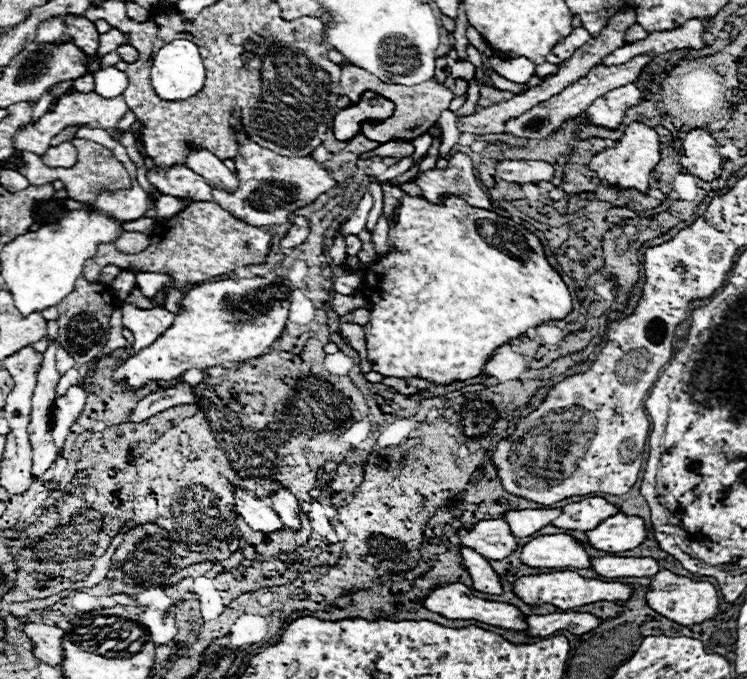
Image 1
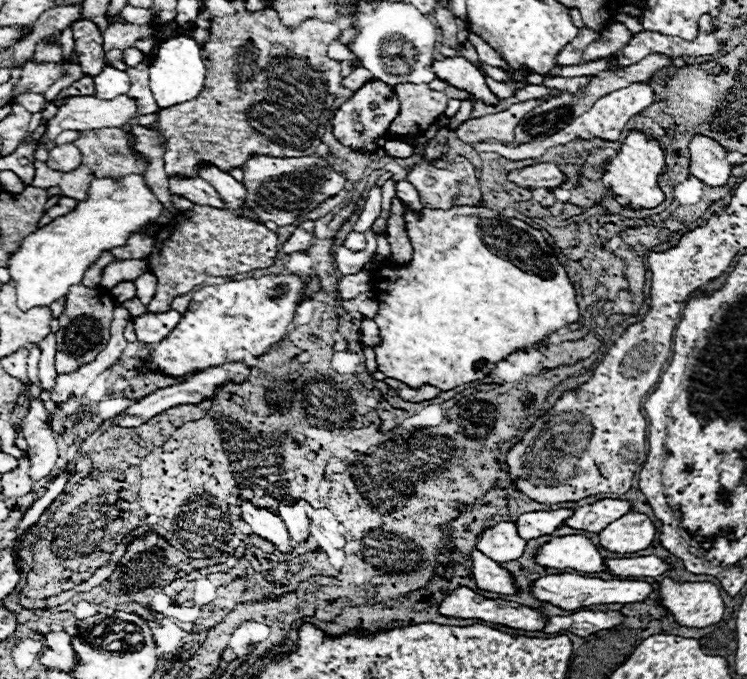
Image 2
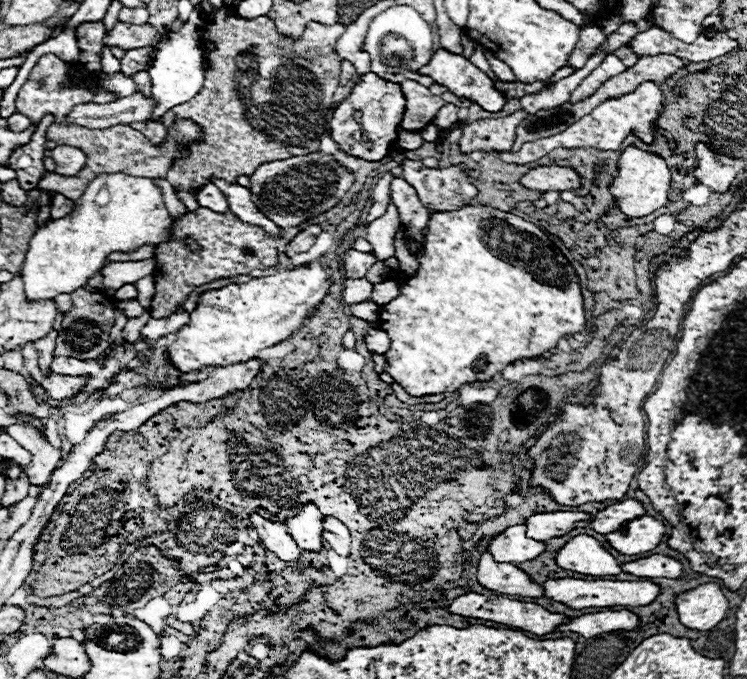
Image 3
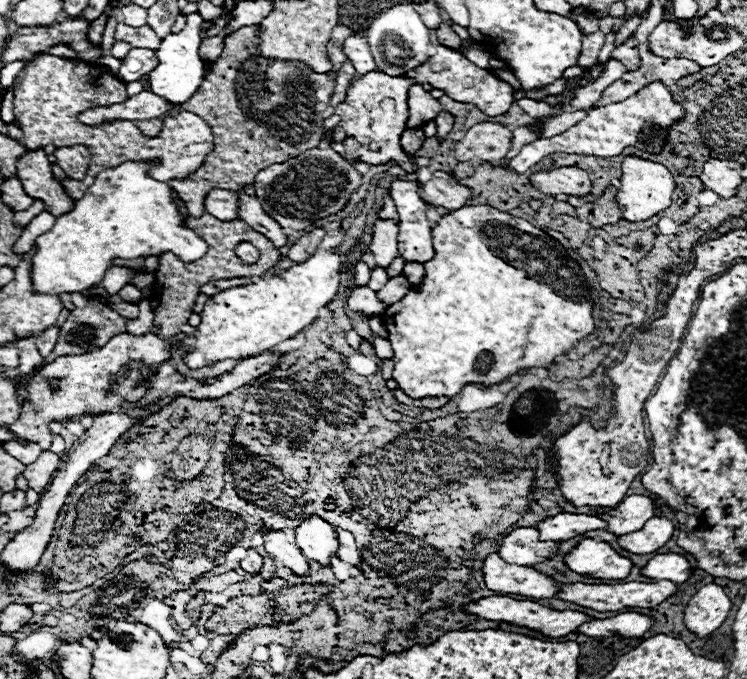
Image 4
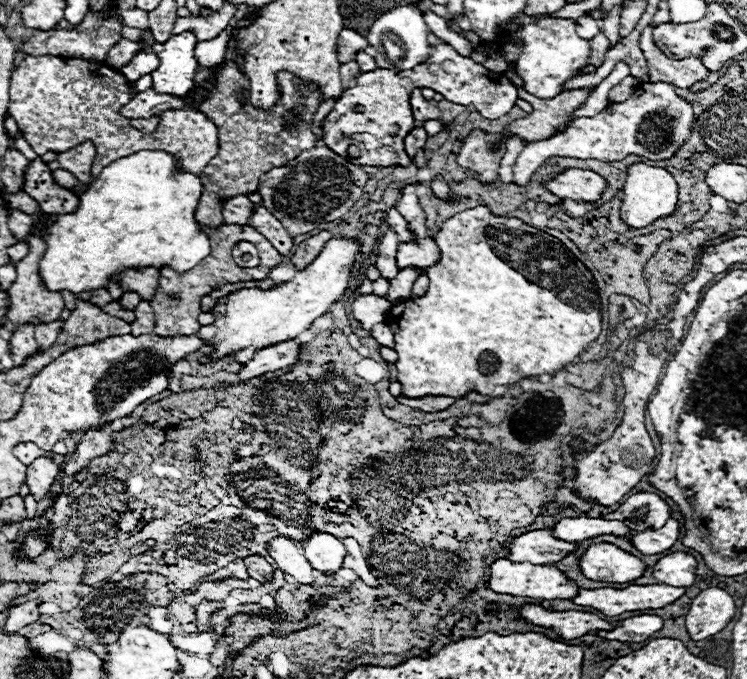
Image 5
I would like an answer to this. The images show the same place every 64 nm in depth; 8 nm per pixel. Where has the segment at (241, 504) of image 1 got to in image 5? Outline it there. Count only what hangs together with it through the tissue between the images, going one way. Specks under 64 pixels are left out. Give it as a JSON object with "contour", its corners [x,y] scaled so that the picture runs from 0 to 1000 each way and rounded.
{"contour":[[[364,792],[359,798],[359,816],[369,825],[369,831],[375,834],[378,842],[383,842],[386,848],[391,848],[399,860],[418,860],[420,857],[420,839],[415,834],[415,828],[407,819],[407,810],[386,795],[386,792]]]}

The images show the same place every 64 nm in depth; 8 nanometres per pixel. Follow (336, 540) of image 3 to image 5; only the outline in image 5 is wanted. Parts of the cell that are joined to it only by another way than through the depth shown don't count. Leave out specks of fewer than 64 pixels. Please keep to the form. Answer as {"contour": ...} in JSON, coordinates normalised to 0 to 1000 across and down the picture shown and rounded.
{"contour":[[[463,792],[463,795],[461,795],[461,801],[463,801],[463,810],[466,810],[461,834],[463,834],[463,837],[471,837],[474,842],[479,842],[479,848],[482,848],[493,863],[503,866],[509,857],[506,857],[506,851],[498,845],[498,839],[495,839],[495,834],[493,834],[493,828],[490,828],[490,819],[485,816],[485,810],[482,810],[479,798],[477,798],[474,792]]]}

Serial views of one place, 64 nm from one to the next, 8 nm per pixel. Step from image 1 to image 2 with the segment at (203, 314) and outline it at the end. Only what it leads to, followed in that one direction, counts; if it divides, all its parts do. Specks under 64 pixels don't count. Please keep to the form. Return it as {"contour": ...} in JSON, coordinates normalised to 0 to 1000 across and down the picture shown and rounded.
{"contour":[[[359,404],[324,415],[270,421],[257,430],[257,445],[244,474],[206,513],[195,542],[225,554],[246,554],[260,545],[348,524],[383,495],[402,442],[420,436],[426,427],[428,412],[423,406],[404,412],[399,404]]]}

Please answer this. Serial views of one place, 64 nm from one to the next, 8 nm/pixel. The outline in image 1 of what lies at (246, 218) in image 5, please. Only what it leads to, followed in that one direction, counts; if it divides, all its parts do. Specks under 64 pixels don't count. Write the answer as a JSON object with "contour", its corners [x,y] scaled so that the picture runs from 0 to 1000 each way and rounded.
{"contour":[[[212,247],[198,256],[198,265],[217,286],[228,286],[238,292],[254,289],[260,297],[286,297],[284,277],[276,271],[270,259],[265,259],[254,247],[228,247],[225,253]]]}

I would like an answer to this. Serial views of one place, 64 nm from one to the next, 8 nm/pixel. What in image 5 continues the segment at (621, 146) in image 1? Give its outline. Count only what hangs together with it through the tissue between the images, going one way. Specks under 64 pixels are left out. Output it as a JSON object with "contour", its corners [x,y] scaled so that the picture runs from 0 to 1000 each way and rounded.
{"contour":[[[849,242],[841,247],[841,262],[833,283],[835,295],[833,295],[830,321],[843,336],[865,336],[881,321],[897,318],[902,315],[908,300],[908,271],[902,268],[902,262],[889,247],[876,247],[865,242]]]}

